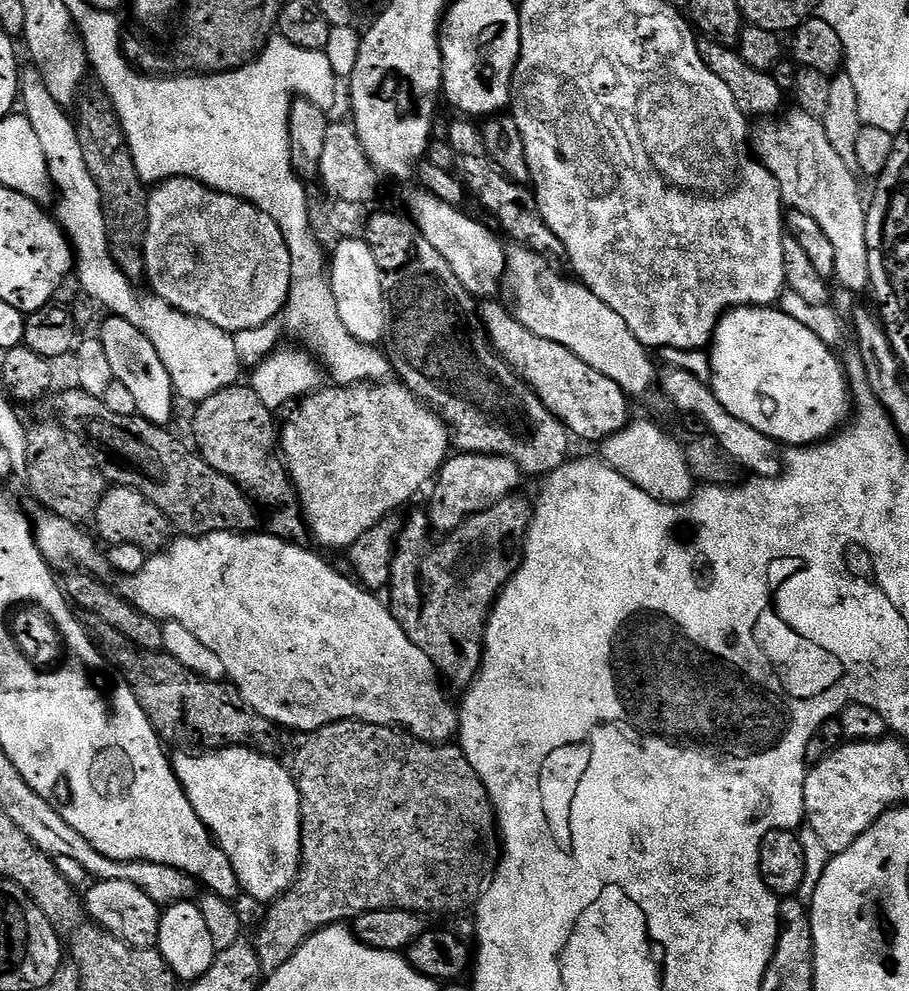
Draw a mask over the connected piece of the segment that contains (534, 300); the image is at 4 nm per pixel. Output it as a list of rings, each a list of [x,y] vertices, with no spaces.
[[[512,246],[507,249],[506,263],[504,265],[503,283],[506,285],[506,292],[512,295],[511,311],[516,320],[530,330],[530,334],[538,334],[538,338],[547,338],[549,342],[558,342],[558,346],[566,346],[570,354],[578,354],[586,366],[594,366],[598,374],[606,374],[629,397],[636,398],[643,392],[648,392],[652,388],[652,383],[656,380],[656,368],[652,365],[649,349],[644,347],[634,334],[630,334],[630,326],[620,317],[615,310],[610,310],[598,294],[594,294],[589,288],[580,283],[579,279],[571,278],[567,280],[558,269],[552,268],[553,261],[547,256],[541,256],[539,252],[531,252],[528,248]]]

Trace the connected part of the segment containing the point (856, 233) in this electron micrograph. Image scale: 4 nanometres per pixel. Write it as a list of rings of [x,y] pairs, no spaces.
[[[801,110],[793,111],[785,111],[779,118],[761,119],[757,123],[760,125],[757,128],[755,125],[750,132],[751,151],[756,159],[766,166],[766,170],[774,174],[785,205],[802,214],[810,214],[810,218],[814,218],[814,222],[822,226],[826,238],[830,238],[830,243],[834,246],[835,279],[840,280],[841,286],[849,288],[852,292],[865,291],[867,293],[871,280],[868,247],[866,246],[866,222],[864,221],[866,200],[865,197],[860,197],[860,188],[856,185],[857,173],[848,168],[846,162],[842,162],[842,158],[838,158],[838,150],[830,146],[830,138],[826,138],[826,130],[819,119]]]

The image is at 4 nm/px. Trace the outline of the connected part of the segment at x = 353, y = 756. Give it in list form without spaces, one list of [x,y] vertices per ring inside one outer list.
[[[339,720],[327,724],[305,740],[308,741],[305,742],[304,749],[297,754],[296,761],[290,764],[300,795],[300,872],[291,888],[267,905],[268,913],[265,914],[256,936],[254,935],[260,971],[264,974],[278,970],[278,966],[286,963],[319,928],[351,922],[367,912],[397,908],[431,918],[448,916],[451,912],[462,911],[463,908],[471,909],[486,887],[486,877],[490,872],[488,860],[495,861],[498,856],[498,825],[496,812],[492,809],[492,799],[486,786],[482,786],[482,778],[478,778],[474,766],[470,766],[466,754],[455,743],[430,744],[427,740],[420,740],[399,728],[386,724],[367,724],[361,720]]]

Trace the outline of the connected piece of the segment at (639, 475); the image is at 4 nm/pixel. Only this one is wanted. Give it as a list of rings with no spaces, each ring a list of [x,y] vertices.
[[[633,419],[618,434],[603,441],[602,459],[622,478],[634,482],[638,490],[664,504],[686,504],[692,498],[694,481],[684,457],[684,448],[668,432],[663,432],[652,420]]]

